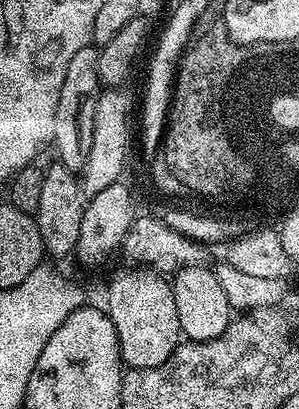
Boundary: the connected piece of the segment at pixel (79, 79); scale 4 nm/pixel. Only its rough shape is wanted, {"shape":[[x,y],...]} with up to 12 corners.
{"shape":[[100,51],[70,60],[54,112],[54,151],[65,168],[88,165]]}

